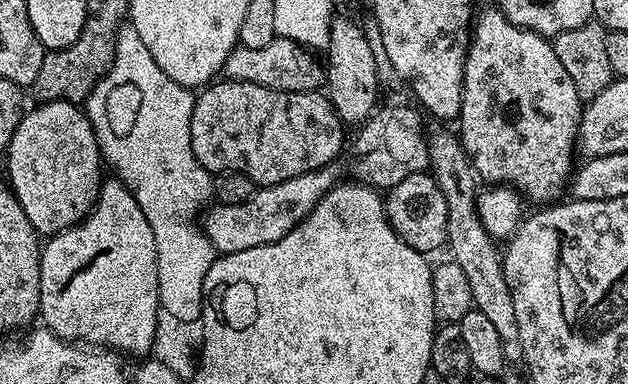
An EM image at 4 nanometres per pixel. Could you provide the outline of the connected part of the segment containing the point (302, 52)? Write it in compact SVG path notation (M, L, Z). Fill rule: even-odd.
M280 37L271 40L263 49L247 49L240 45L230 50L223 64L225 79L243 81L251 85L263 85L276 91L316 91L326 86L322 60L317 60L312 50L300 47L295 41Z

